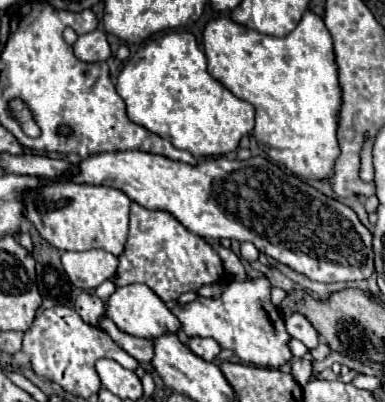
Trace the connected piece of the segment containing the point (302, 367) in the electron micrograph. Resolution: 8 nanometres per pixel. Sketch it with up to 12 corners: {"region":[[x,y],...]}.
{"region":[[305,358],[291,364],[291,374],[301,386],[311,378],[311,362]]}

